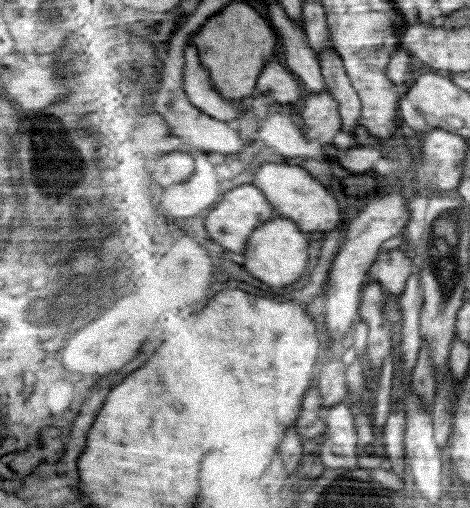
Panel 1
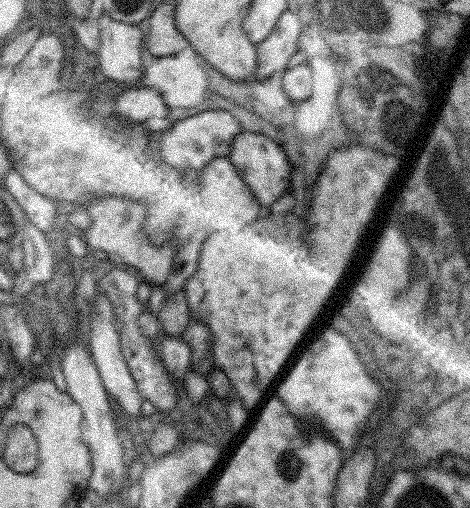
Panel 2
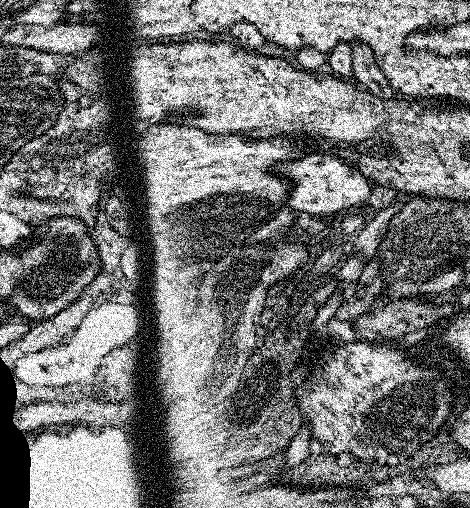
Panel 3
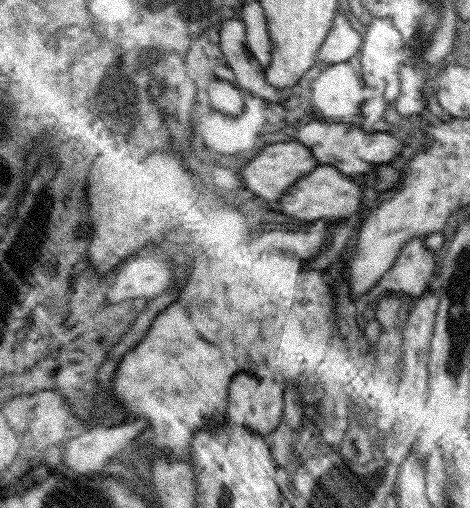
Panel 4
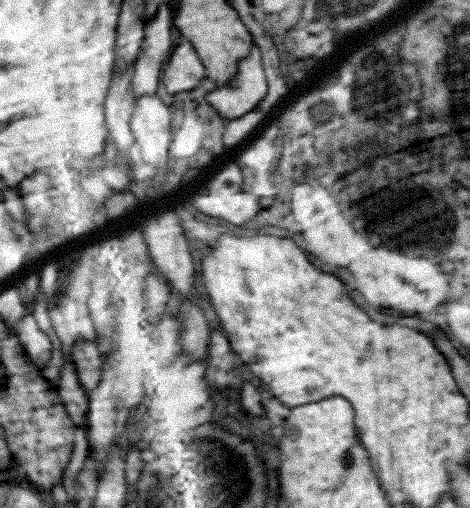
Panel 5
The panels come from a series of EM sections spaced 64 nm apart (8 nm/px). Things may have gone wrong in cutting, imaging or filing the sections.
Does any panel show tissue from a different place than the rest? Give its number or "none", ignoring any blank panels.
3

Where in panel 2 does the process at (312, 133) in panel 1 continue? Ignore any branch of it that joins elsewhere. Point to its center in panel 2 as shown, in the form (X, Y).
(119, 58)

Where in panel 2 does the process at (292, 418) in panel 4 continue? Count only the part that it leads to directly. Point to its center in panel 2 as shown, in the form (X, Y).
(220, 383)

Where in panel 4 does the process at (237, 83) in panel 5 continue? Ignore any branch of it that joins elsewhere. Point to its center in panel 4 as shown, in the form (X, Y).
(258, 41)

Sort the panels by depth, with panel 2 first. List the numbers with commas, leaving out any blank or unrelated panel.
2, 4, 1, 5

